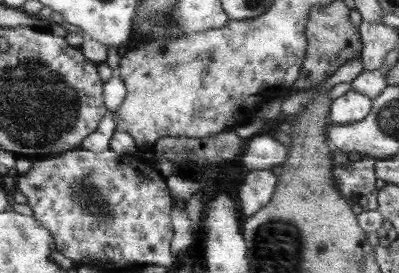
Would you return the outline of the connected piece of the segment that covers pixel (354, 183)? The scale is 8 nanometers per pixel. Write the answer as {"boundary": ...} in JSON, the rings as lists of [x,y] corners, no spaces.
{"boundary":[[[361,156],[358,162],[348,161],[334,168],[337,188],[358,215],[379,208],[381,189],[376,184],[378,161],[370,156]]]}

